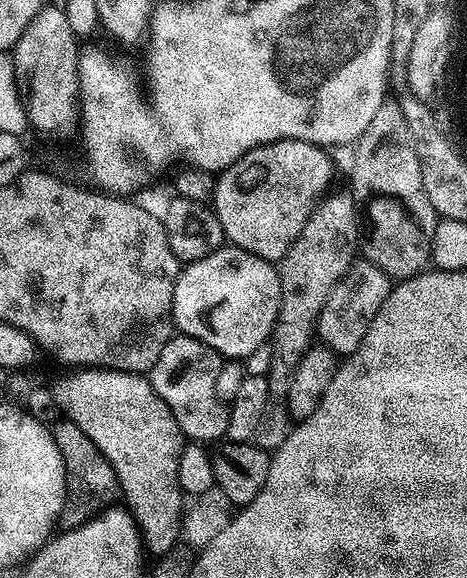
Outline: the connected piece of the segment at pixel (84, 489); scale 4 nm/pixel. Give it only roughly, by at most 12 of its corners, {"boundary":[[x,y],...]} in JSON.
{"boundary":[[76,424],[53,432],[66,498],[56,528],[67,532],[110,506],[119,480]]}

